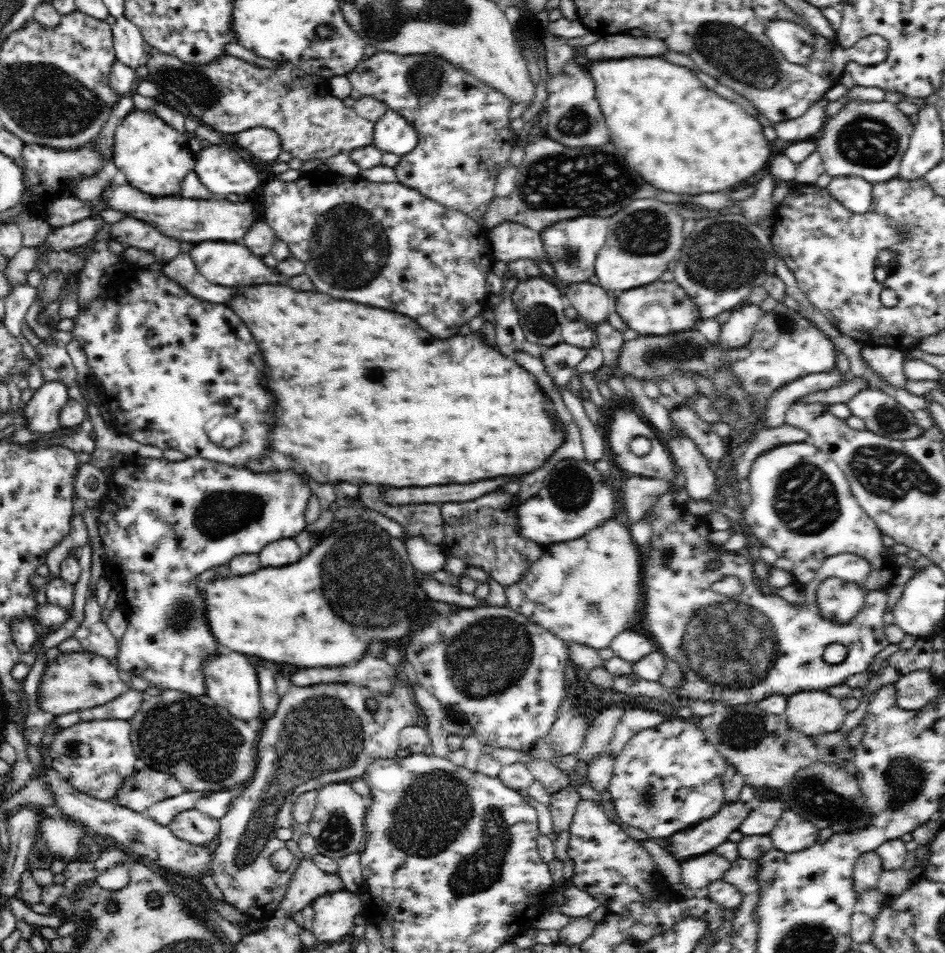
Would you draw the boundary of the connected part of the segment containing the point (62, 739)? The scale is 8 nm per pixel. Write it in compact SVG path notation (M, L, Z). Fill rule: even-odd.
M82 720L74 726L62 728L48 750L52 766L60 772L58 776L70 782L78 792L108 802L118 792L122 780L132 776L138 766L130 732L130 720Z

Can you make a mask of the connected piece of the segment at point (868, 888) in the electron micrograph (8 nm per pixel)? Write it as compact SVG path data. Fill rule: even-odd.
M866 852L858 856L852 872L852 890L856 892L856 902L862 898L862 894L878 890L882 872L882 858L876 852Z

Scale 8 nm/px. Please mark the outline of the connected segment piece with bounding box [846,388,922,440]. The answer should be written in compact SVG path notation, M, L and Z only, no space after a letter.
M860 390L852 400L848 400L846 408L852 416L864 420L864 428L878 436L886 436L890 440L908 440L920 436L922 432L916 428L914 414L904 410L896 398L882 390Z

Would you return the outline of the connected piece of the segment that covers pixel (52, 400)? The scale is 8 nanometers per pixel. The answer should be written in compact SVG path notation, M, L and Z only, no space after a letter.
M46 382L38 388L32 400L24 406L22 422L24 430L36 436L52 436L62 430L60 412L70 400L68 388L60 382Z

